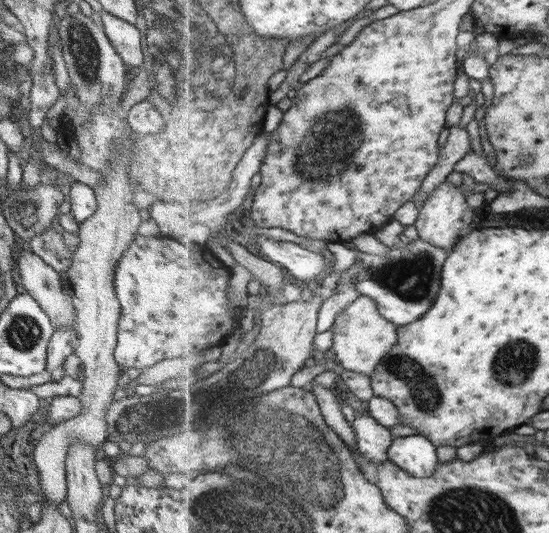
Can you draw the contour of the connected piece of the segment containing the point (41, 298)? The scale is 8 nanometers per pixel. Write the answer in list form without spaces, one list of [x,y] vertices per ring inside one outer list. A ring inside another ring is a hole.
[[[17,251],[17,275],[20,287],[47,315],[52,328],[57,331],[74,326],[75,313],[67,288],[61,284],[59,274],[35,253]]]

